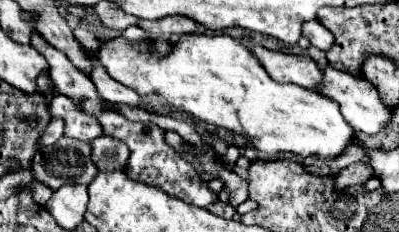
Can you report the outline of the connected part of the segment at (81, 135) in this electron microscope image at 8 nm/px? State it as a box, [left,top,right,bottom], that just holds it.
[49,94,103,142]

